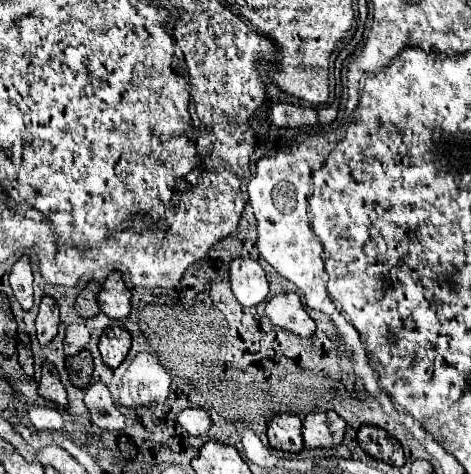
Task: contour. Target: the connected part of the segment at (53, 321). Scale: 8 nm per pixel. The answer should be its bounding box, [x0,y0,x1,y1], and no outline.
[35,296,59,346]

